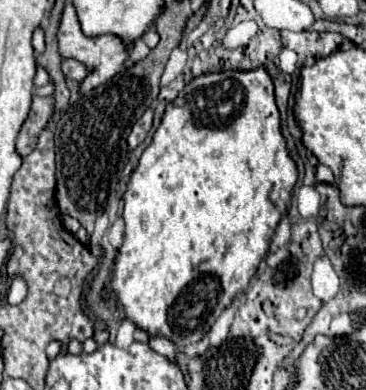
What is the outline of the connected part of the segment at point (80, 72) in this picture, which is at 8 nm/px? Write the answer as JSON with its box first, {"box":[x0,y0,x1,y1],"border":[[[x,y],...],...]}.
{"box":[62,59,90,81],"border":[[[62,59],[62,73],[64,73],[64,77],[68,77],[68,79],[74,79],[74,81],[82,81],[90,71],[88,71],[88,67],[84,65],[84,63],[80,63],[75,59]]]}

